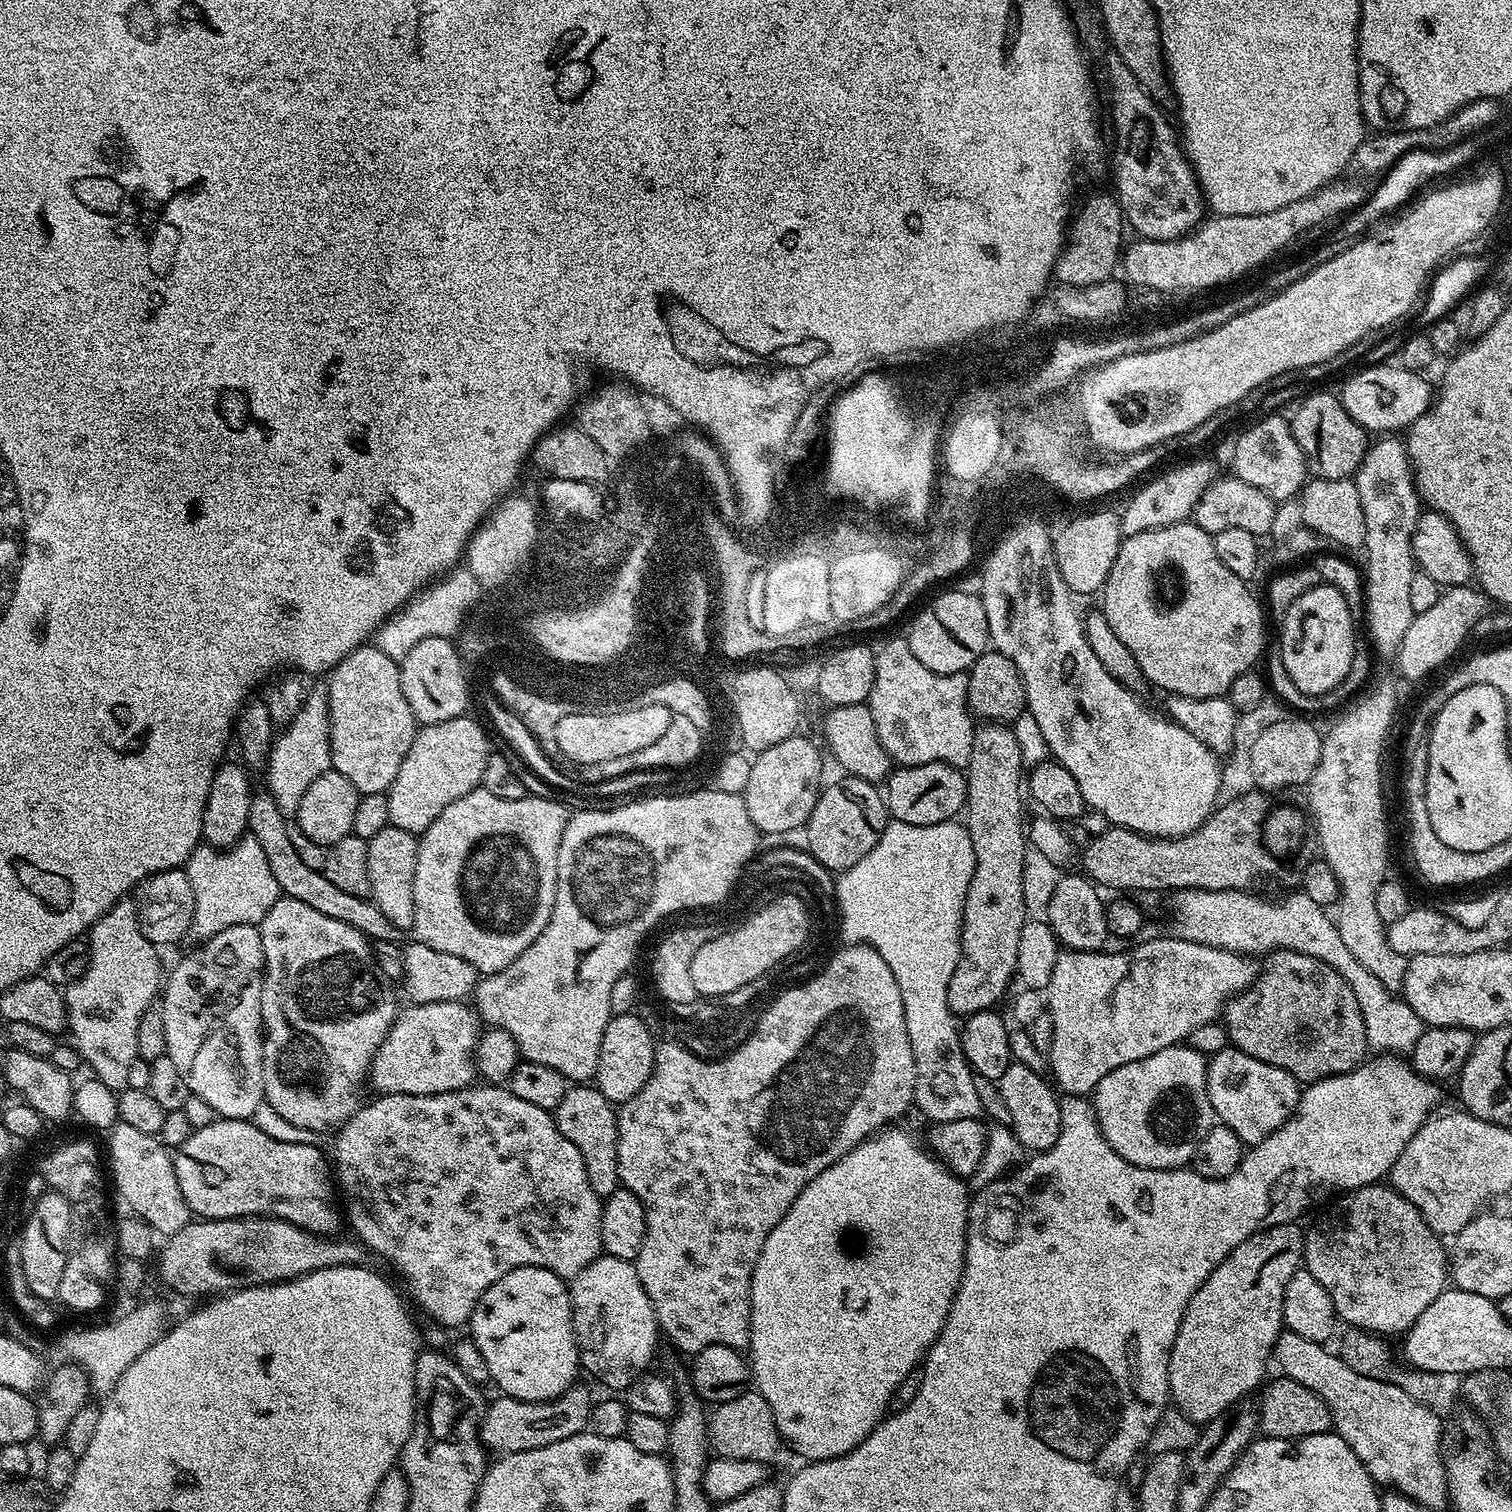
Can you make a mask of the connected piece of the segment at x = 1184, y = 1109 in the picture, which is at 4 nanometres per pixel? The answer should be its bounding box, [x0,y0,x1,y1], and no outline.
[1090,1044,1217,1170]

